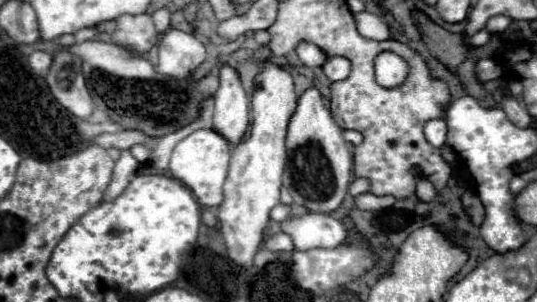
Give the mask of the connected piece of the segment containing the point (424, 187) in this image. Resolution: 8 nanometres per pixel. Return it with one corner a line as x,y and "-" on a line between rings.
417,172
417,198
423,200
423,202
431,202
435,196
437,196
437,190
435,186
431,184
429,178
425,178
421,172

